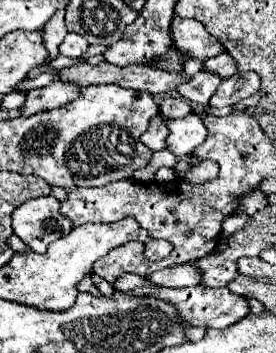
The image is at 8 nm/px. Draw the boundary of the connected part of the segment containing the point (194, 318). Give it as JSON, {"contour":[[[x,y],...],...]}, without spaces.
{"contour":[[[204,284],[192,286],[192,288],[160,288],[160,290],[132,290],[138,296],[146,294],[146,296],[160,296],[162,300],[168,300],[172,304],[178,304],[180,308],[180,316],[184,324],[192,324],[192,326],[208,326],[208,328],[228,328],[230,324],[240,322],[244,316],[250,314],[250,304],[244,296],[236,296],[232,294],[228,288],[208,288]]]}

